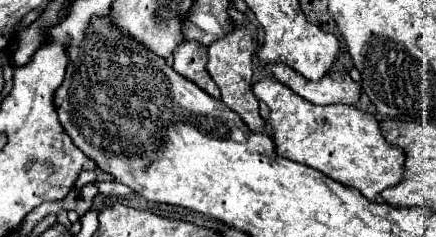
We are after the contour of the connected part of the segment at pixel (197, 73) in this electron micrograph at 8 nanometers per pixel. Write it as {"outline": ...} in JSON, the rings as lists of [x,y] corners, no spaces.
{"outline":[[[183,41],[175,49],[173,55],[175,55],[173,69],[179,75],[187,77],[189,81],[193,81],[201,89],[205,89],[211,97],[219,97],[219,87],[209,77],[207,67],[205,67],[207,65],[207,47],[205,45],[197,45],[197,41]]]}

